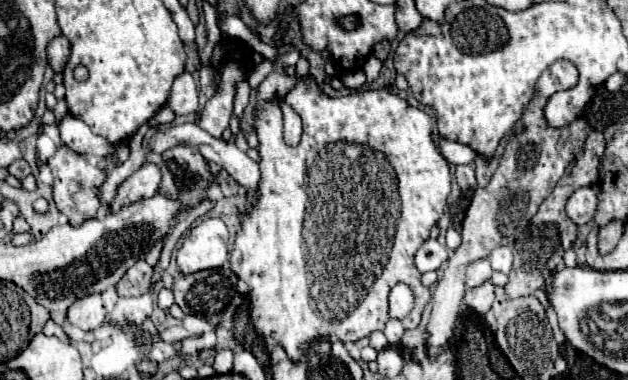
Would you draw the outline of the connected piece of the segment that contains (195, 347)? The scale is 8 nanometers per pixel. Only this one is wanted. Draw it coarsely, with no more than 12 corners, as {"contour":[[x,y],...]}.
{"contour":[[215,330],[210,335],[182,340],[183,355],[214,348]]}

